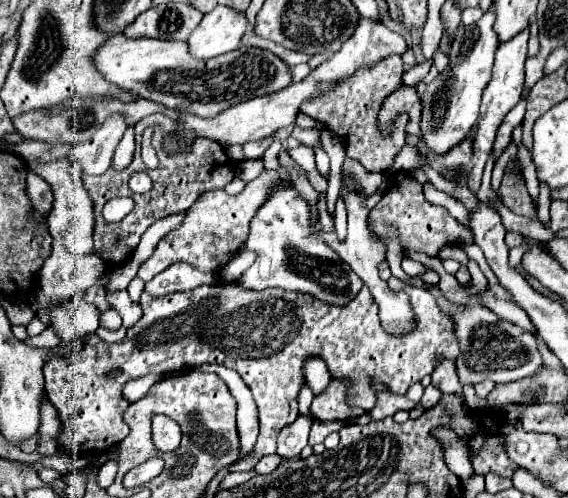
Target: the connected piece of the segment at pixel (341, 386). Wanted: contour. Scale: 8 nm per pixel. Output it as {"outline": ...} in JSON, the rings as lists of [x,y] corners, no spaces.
{"outline":[[[331,379],[328,394],[320,394],[312,402],[312,414],[316,420],[352,420],[362,416],[362,408],[346,406],[346,383],[343,380]]]}

